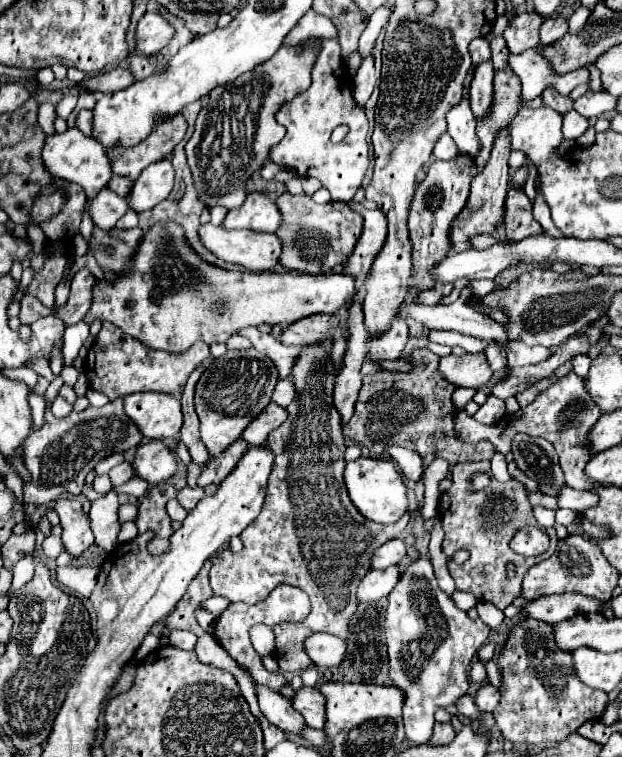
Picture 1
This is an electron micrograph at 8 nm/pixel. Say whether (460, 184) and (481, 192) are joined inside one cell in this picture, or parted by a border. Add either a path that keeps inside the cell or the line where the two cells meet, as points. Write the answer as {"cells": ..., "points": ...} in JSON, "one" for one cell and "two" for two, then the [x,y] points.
{"cells":"two","points":[[452,252],[451,226],[455,218],[464,210],[469,199],[471,182],[480,169]]}

